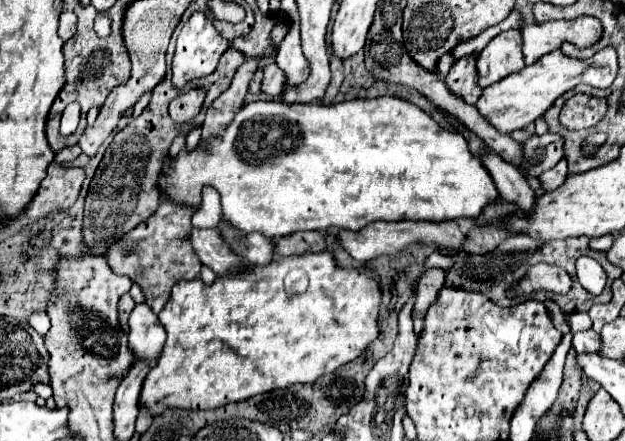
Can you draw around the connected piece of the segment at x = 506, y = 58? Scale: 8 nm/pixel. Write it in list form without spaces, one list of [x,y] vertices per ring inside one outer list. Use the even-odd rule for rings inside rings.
[[[504,31],[502,35],[496,35],[478,55],[480,87],[488,87],[506,75],[524,69],[524,65],[522,31]]]

